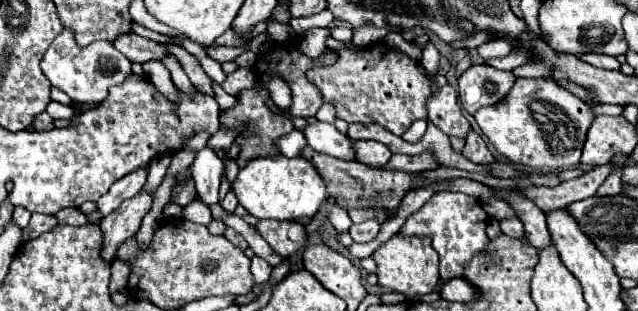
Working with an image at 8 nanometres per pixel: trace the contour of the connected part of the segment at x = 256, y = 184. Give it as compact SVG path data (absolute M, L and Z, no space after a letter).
M282 154L276 156L258 156L252 158L244 168L240 168L238 176L230 188L236 194L236 200L244 210L256 218L274 218L274 220L296 220L296 218L312 218L316 216L320 204L326 200L326 184L318 176L316 168L302 158L286 158Z

